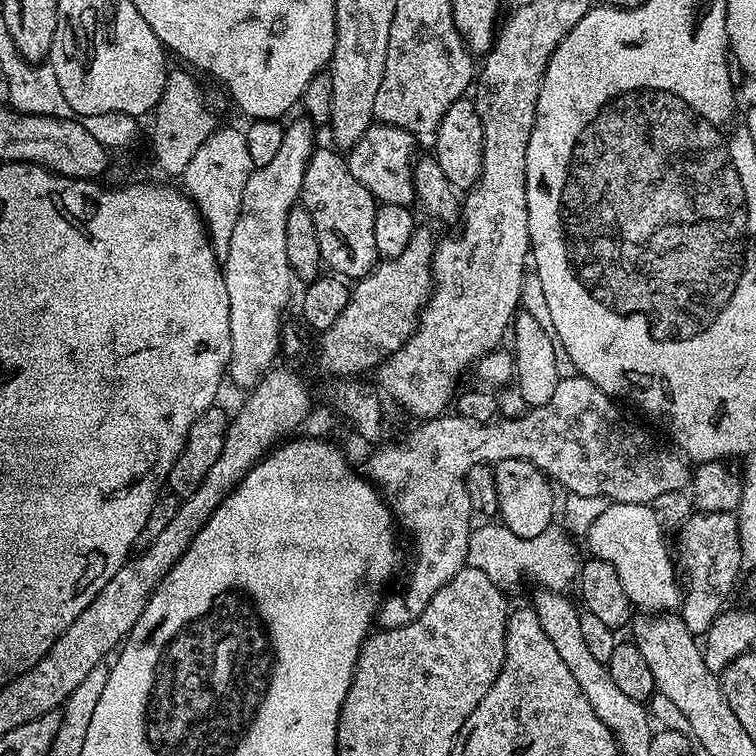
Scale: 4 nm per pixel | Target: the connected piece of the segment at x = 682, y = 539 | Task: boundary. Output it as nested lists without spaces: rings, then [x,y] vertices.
[[[693,511],[692,514],[679,525],[680,533],[676,536],[674,544],[674,567],[678,573],[678,583],[682,599],[678,609],[679,619],[686,622],[686,626],[694,634],[704,634],[718,618],[729,603],[728,595],[736,584],[736,579],[742,576],[740,569],[740,522],[730,512],[701,512]]]

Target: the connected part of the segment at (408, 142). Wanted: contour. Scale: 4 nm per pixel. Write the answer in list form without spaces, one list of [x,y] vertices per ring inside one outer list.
[[[373,124],[364,131],[362,138],[353,148],[347,149],[346,159],[350,174],[372,192],[372,196],[380,204],[408,206],[413,203],[412,166],[417,155],[417,137],[412,133],[396,128],[392,124]]]

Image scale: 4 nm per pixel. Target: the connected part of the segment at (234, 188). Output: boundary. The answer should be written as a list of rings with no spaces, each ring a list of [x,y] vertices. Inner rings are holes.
[[[222,126],[196,150],[183,172],[183,189],[195,201],[204,219],[217,259],[222,260],[229,252],[230,239],[242,210],[243,191],[246,190],[252,169],[254,166],[250,160],[249,144],[244,132],[241,129]]]

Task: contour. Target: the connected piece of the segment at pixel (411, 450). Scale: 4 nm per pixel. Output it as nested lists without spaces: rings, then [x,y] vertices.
[[[577,375],[560,379],[554,396],[545,405],[529,407],[521,416],[512,416],[509,420],[497,418],[483,424],[455,414],[445,414],[423,421],[419,425],[421,428],[409,434],[408,444],[381,443],[377,447],[381,448],[368,460],[367,475],[388,501],[399,527],[412,535],[412,552],[416,555],[416,561],[412,564],[412,577],[408,580],[404,596],[388,594],[383,597],[378,609],[379,627],[397,628],[414,622],[418,614],[426,610],[430,598],[434,598],[434,594],[438,594],[438,590],[442,590],[442,586],[446,586],[458,570],[466,567],[467,544],[474,529],[474,513],[464,481],[466,474],[470,474],[470,466],[495,466],[506,459],[528,460],[538,466],[549,481],[557,485],[560,483],[565,493],[605,496],[610,502],[618,504],[651,505],[660,494],[685,491],[690,484],[689,461],[679,451],[671,447],[663,448],[646,429],[631,424],[620,413],[619,406],[613,397],[594,386],[594,382]]]

